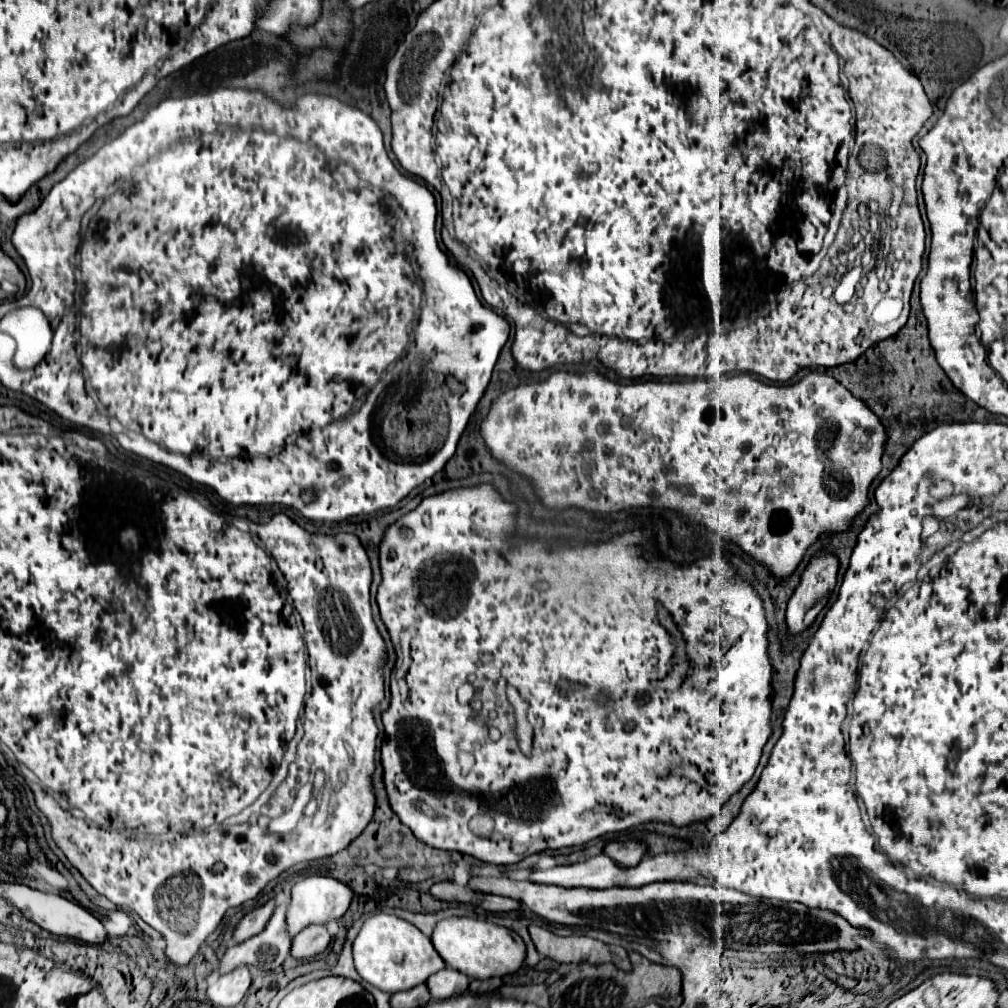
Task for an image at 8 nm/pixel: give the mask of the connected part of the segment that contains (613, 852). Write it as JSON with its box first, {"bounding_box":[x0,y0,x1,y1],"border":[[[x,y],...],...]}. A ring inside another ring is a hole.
{"bounding_box":[603,841,645,869],"border":[[[637,841],[607,843],[605,849],[603,849],[603,853],[625,869],[625,867],[633,867],[645,855],[645,847],[641,843],[637,843]]]}

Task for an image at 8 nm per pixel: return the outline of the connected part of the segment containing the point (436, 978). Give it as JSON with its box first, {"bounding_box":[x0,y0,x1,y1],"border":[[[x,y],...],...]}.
{"bounding_box":[427,967,469,999],"border":[[[447,967],[447,969],[431,975],[427,981],[427,987],[429,987],[433,999],[449,999],[449,997],[461,995],[467,991],[469,977]]]}

